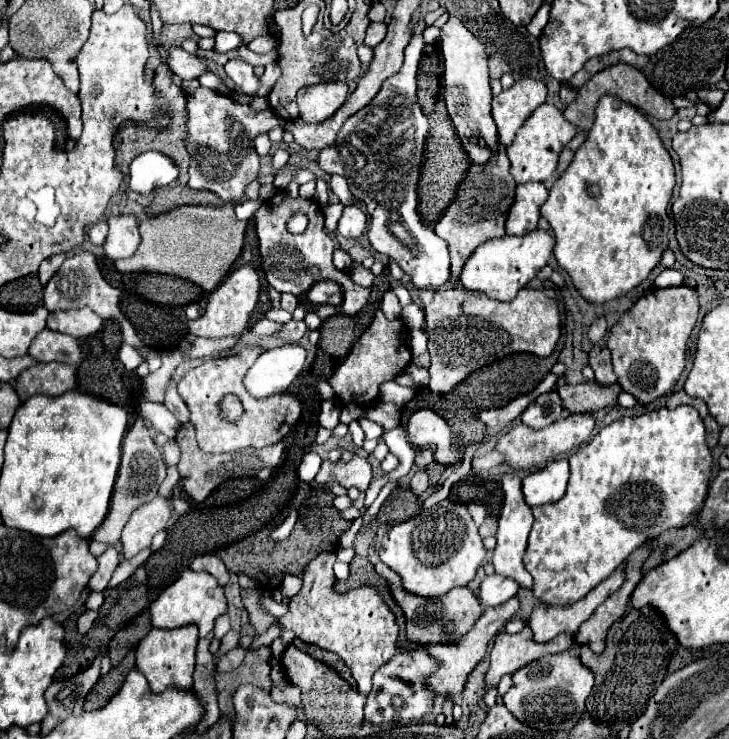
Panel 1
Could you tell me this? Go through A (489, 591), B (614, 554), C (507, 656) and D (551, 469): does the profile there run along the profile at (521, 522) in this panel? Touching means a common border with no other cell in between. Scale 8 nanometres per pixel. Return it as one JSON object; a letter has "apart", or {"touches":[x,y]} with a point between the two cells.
{"A":{"touches":[509,578]},"B":{"touches":[526,548]},"C":"apart","D":{"touches":[522,493]}}

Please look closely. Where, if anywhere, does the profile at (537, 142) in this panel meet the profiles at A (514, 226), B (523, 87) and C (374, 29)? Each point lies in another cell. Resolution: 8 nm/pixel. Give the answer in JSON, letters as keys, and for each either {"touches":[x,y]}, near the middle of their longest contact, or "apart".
{"A":{"touches":[530,181]},"B":{"touches":[523,123]},"C":"apart"}

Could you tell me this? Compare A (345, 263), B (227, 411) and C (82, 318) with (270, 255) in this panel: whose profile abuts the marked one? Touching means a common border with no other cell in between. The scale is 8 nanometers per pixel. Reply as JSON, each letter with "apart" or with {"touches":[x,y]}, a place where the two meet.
{"A":{"touches":[334,264]},"B":"apart","C":"apart"}

